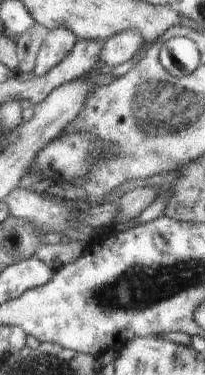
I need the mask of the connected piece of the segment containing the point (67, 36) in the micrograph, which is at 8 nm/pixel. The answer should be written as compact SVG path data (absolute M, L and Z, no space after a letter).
M67 28L48 30L38 51L35 67L36 76L44 76L73 49L78 37Z

